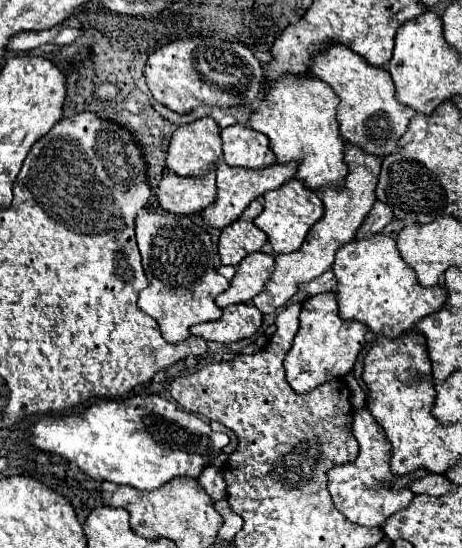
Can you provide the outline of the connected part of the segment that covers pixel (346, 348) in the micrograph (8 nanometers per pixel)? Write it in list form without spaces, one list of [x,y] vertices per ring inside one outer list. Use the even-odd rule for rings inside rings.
[[[322,293],[308,297],[304,301],[300,313],[300,329],[294,337],[290,351],[284,357],[286,381],[296,393],[308,393],[322,383],[342,379],[348,375],[356,363],[360,349],[366,343],[366,325],[362,323],[346,323],[338,317],[338,303],[336,293]]]

